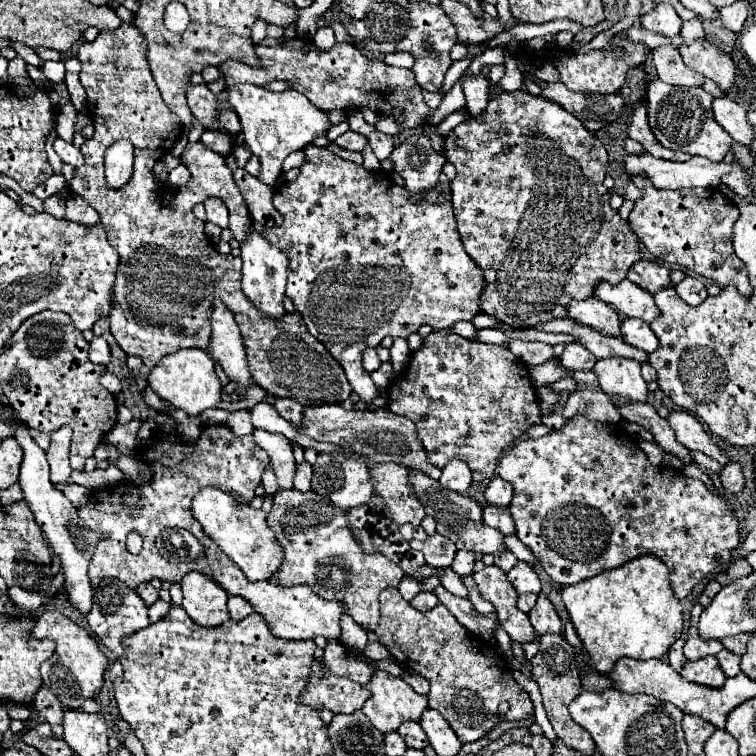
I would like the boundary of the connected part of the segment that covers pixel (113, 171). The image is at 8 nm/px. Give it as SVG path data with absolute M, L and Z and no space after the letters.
M115 140L107 148L107 162L105 162L105 180L107 186L117 190L129 182L133 173L134 146L129 140Z

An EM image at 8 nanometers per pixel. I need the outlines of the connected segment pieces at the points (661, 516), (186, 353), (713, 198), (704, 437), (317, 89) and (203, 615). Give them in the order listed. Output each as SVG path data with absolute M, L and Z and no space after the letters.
M577 414L571 420L567 420L567 426L563 426L555 434L549 434L549 436L543 436L543 438L527 438L523 442L517 442L513 448L509 448L503 454L503 458L499 460L499 470L497 472L499 472L499 476L503 480L511 482L513 490L515 490L513 502L509 506L511 514L513 514L513 520L515 520L515 526L517 526L517 534L515 536L535 554L535 558L539 560L539 564L543 566L543 570L551 576L551 580L555 580L561 586L571 586L571 584L583 582L583 580L593 578L593 576L597 576L597 574L601 574L605 570L619 568L619 566L623 566L625 562L629 562L633 558L639 558L643 554L653 554L653 556L657 556L669 568L673 594L675 594L675 598L683 600L691 592L691 588L705 574L709 574L709 572L713 572L717 568L727 566L731 562L733 552L739 546L739 522L737 522L737 518L733 514L731 504L723 496L717 496L715 492L707 490L707 486L701 480L683 476L675 468L671 468L671 480L669 480L669 468L665 468L665 466L653 466L651 462L647 462L647 456L643 454L643 450L639 450L637 442L631 436L627 438L627 432L619 424L591 422L589 418Z
M199 348L177 350L163 356L157 366L147 376L147 386L163 400L171 402L175 408L185 410L189 416L199 416L203 410L215 408L221 402L221 384L215 374L213 358Z
M633 176L631 178L635 186L645 190L645 196L635 202L635 208L629 216L629 226L631 230L639 236L643 246L661 262L667 264L677 264L683 270L691 270L703 278L709 278L717 282L717 286L737 286L739 294L749 298L751 296L751 284L747 282L747 272L743 270L743 262L739 262L737 254L733 252L731 236L733 236L733 224L739 220L739 208L733 206L729 198L725 198L719 190L659 190L651 184L649 178L645 176Z
M671 412L667 418L669 426L675 430L679 442L689 448L689 450L697 450L707 454L709 458L717 460L721 466L729 463L729 458L723 456L723 452L719 450L719 446L711 440L709 432L705 430L705 426L691 414L687 412Z
M289 40L281 46L257 46L257 56L259 60L263 62L261 68L253 68L253 66L247 66L247 64L241 64L241 62L225 62L219 72L221 76L225 78L225 88L229 86L237 86L237 84L255 84L255 86L265 86L267 82L273 82L273 80L285 80L293 90L301 92L313 106L317 106L319 110L323 112L331 112L331 110L345 110L349 108L351 104L355 104L357 108L367 104L369 108L373 108L375 112L381 112L383 116L395 116L397 118L397 124L403 130L411 130L419 124L425 122L425 116L429 114L429 108L427 104L423 102L423 96L421 96L421 86L417 86L415 82L415 76L411 70L405 70L405 68L391 68L387 66L385 62L373 62L369 60L367 56L363 56L353 44L335 44L331 50L327 52L319 52L319 50L309 50L309 52L303 52L303 50L295 50L293 42L297 40Z
M189 572L181 580L183 588L183 610L191 616L191 620L203 628L211 626L221 626L223 622L229 620L227 614L227 596L211 578L199 574L199 572Z

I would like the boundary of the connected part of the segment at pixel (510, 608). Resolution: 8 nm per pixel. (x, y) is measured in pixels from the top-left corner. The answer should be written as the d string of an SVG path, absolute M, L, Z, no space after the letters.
M485 566L483 570L475 572L473 578L481 596L495 606L499 622L511 640L531 642L535 638L535 630L527 614L517 608L517 594L511 582L507 582L507 574L497 566Z

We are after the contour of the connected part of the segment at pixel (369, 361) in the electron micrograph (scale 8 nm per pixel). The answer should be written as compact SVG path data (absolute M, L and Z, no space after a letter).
M367 348L367 350L363 352L363 368L371 374L371 372L375 372L379 366L381 366L381 360L379 360L379 356L377 356L377 350L375 350L375 348Z

